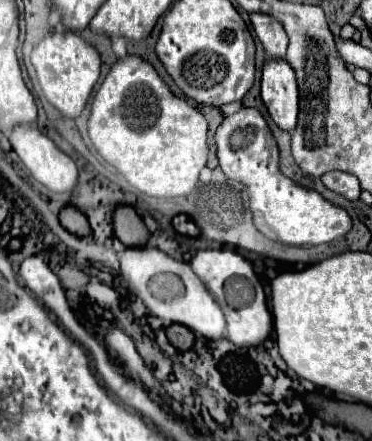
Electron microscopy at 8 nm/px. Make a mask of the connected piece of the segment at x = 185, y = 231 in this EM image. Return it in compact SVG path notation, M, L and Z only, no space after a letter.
M177 215L177 217L173 217L173 227L175 227L175 231L177 233L181 233L181 235L189 235L189 237L199 237L199 229L197 229L197 225L187 217L187 215Z

